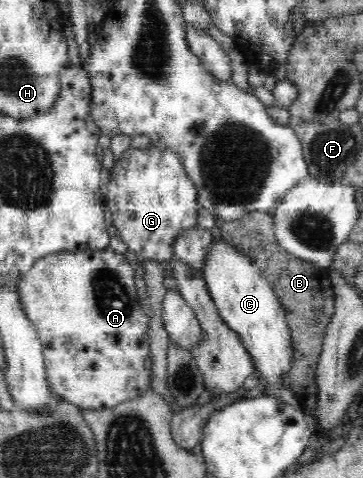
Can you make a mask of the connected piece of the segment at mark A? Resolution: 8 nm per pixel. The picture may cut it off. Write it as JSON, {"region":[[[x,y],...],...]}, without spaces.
{"region":[[[110,248],[105,250],[86,250],[77,252],[56,252],[39,259],[32,268],[17,283],[18,303],[23,309],[23,314],[31,326],[38,332],[38,339],[42,343],[44,363],[46,364],[48,385],[58,400],[67,401],[70,405],[79,406],[85,410],[105,410],[119,406],[136,395],[145,393],[151,385],[151,371],[145,368],[145,359],[150,355],[150,345],[147,330],[150,323],[150,309],[139,302],[137,287],[134,282],[135,269],[131,267],[124,255],[115,253]]]}

